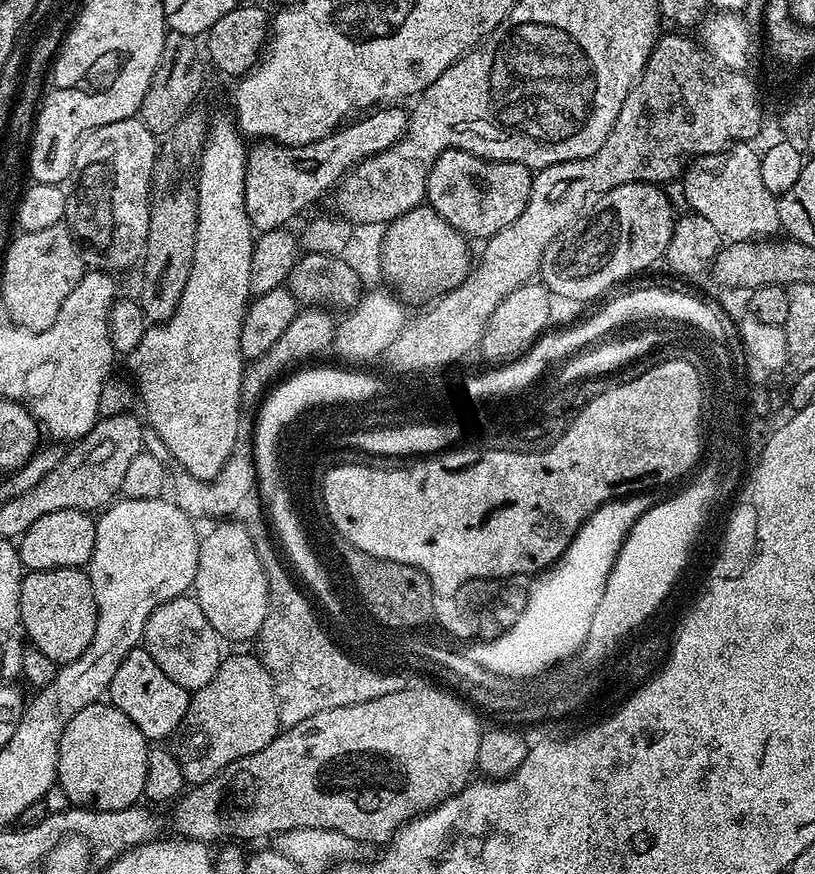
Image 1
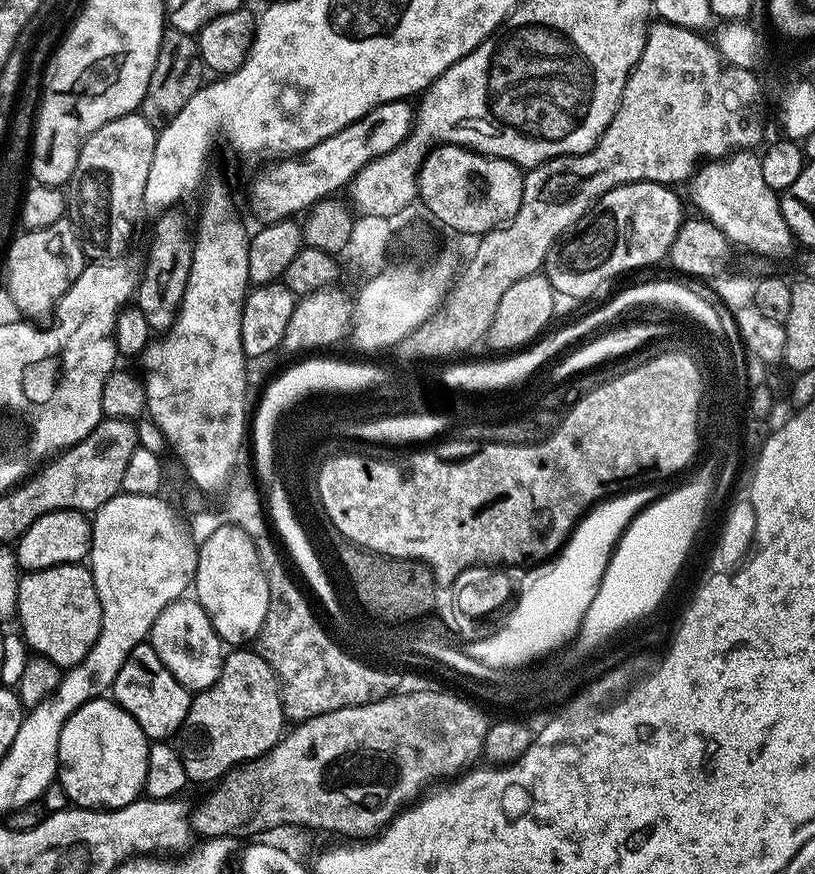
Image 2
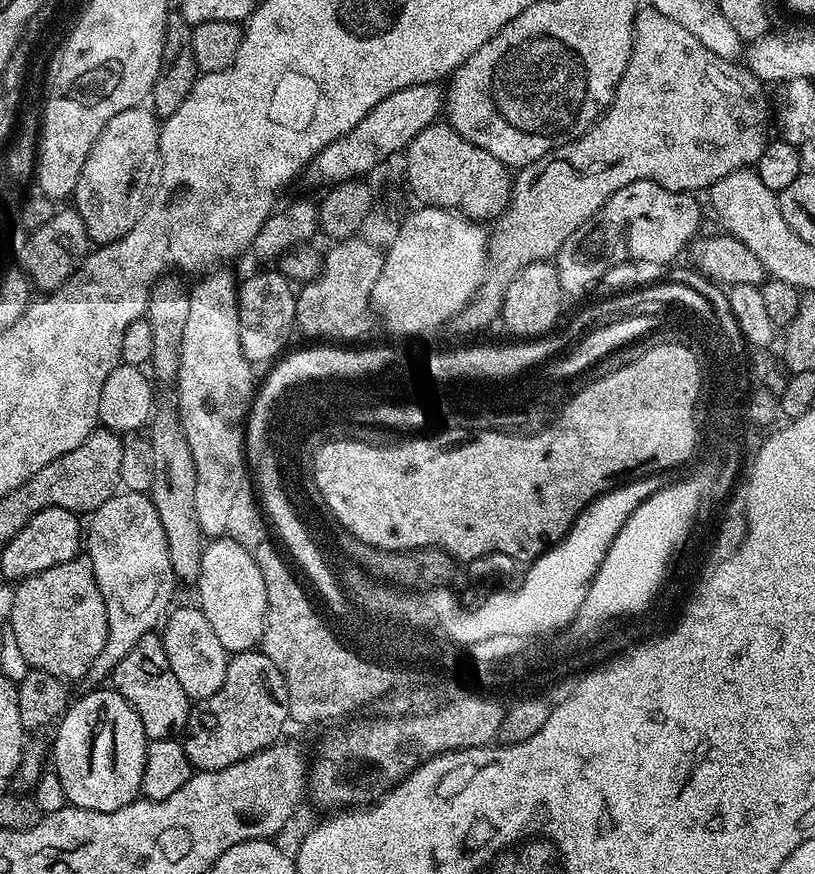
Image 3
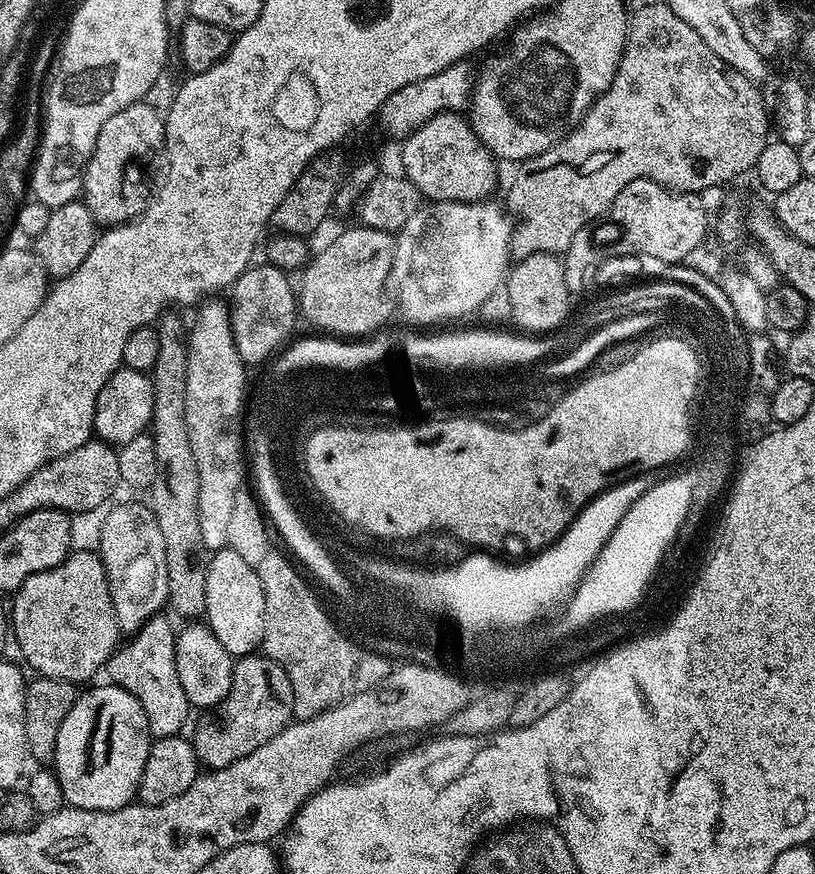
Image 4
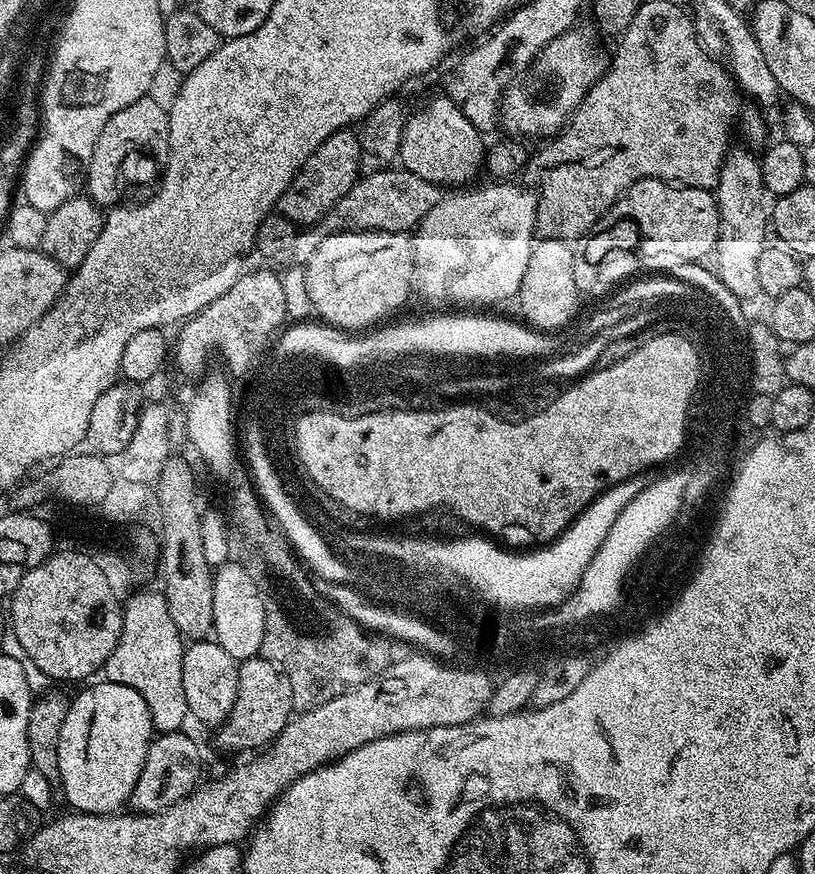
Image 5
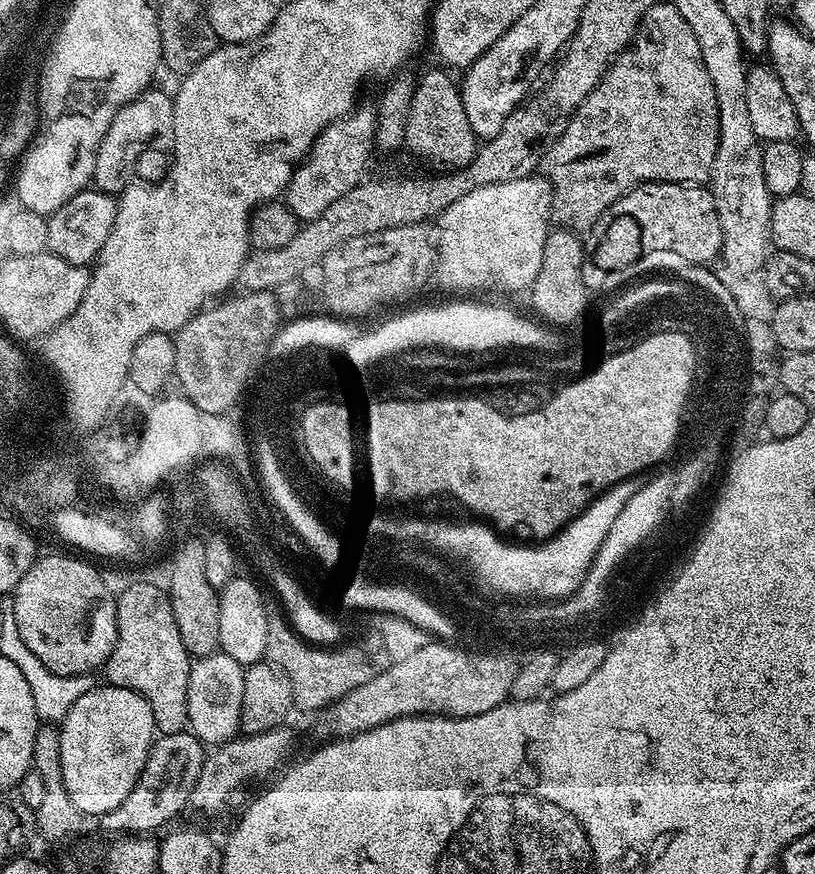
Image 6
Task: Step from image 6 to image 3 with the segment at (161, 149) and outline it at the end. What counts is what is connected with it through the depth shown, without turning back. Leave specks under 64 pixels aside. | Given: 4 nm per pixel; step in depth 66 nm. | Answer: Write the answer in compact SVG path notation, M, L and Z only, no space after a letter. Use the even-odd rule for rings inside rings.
M141 106L122 110L102 130L102 134L92 143L90 154L82 166L82 170L76 179L76 190L74 193L74 211L82 218L86 226L86 234L93 245L103 246L112 244L118 238L122 238L132 229L134 223L134 212L132 216L132 203L136 196L132 191L136 188L136 171L147 162L148 159L155 157L160 150L160 124L157 117L153 115L147 107Z

